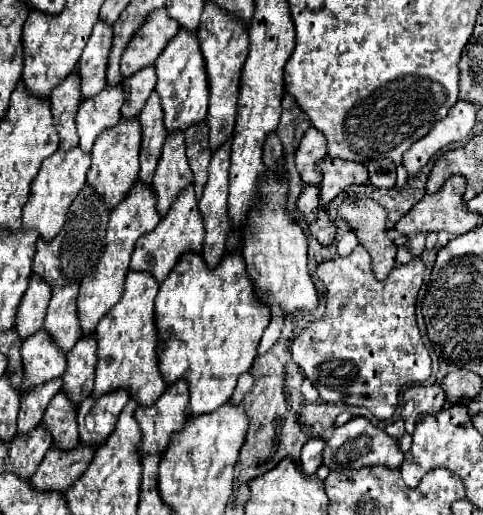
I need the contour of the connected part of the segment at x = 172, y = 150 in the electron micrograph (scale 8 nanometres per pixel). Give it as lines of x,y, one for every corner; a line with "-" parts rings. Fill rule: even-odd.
172,132
166,138
162,158
156,166
152,186
158,196
158,212
166,214
176,196
192,184
192,170
186,156
184,132

